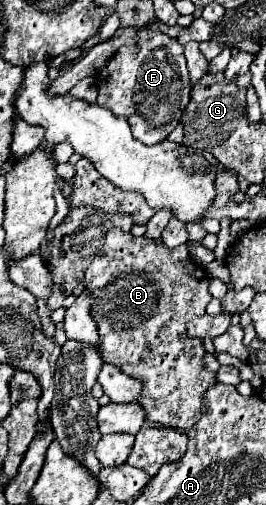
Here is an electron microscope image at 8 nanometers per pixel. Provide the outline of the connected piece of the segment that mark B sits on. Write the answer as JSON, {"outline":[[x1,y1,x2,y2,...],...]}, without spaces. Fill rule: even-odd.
{"outline":[[116,227,106,233,100,253,86,269,84,283,92,293,90,315,94,317,100,333,98,351,106,363,116,365,120,371,126,371,142,381,142,395,138,397,138,403,146,409,146,417,150,421,164,427,188,431,202,413,204,393,216,385,216,373,208,371,202,361,206,355,202,341,186,335,186,323,196,315,204,315,206,305,212,301,208,281,210,275,188,255,186,245,170,249,164,243,134,237,132,233,124,233]]}

